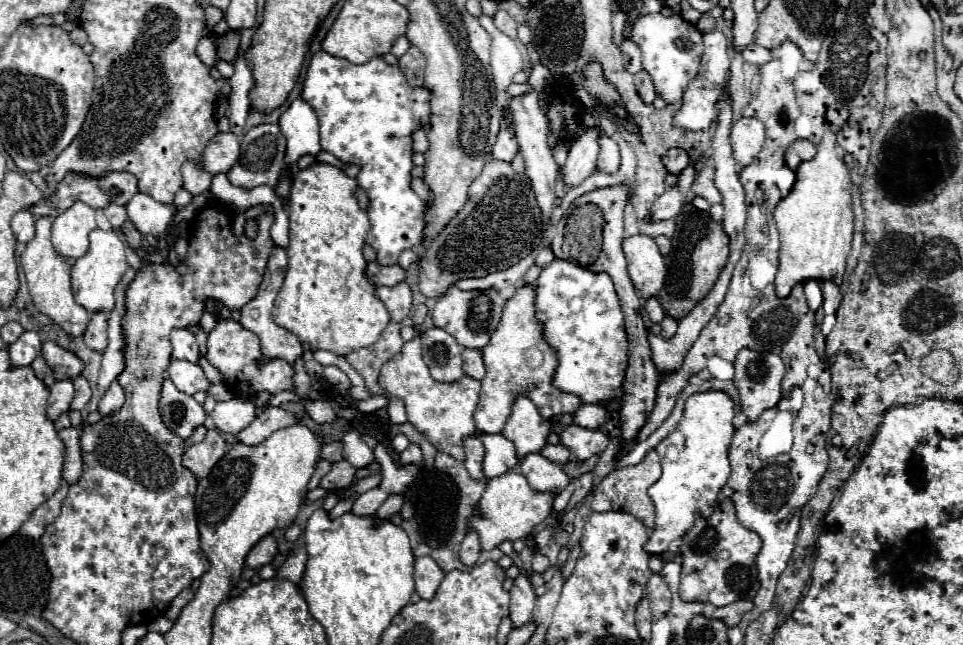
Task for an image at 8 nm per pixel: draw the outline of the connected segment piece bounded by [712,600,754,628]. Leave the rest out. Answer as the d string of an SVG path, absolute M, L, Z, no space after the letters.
M738 600L738 602L732 602L732 604L728 604L728 606L716 608L714 614L712 614L712 618L718 618L718 620L722 620L728 628L732 628L732 626L738 626L740 620L742 620L742 616L744 616L748 610L752 610L752 608L754 608L754 604L752 604L750 600Z

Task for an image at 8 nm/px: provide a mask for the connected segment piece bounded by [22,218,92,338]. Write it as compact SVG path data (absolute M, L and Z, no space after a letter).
M40 218L36 222L36 236L26 244L26 250L22 252L22 268L24 268L30 296L32 296L36 310L52 318L54 324L58 324L70 338L82 336L86 332L86 326L92 314L74 302L74 294L70 288L70 264L66 264L66 258L62 258L50 242L50 220L48 218Z

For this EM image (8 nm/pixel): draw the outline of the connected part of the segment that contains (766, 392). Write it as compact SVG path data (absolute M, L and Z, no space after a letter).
M748 348L738 352L738 356L734 360L734 386L740 392L740 406L748 418L748 422L756 422L764 410L778 406L778 400L782 398L780 382L782 382L784 372L786 372L784 364L782 364L780 356L776 356L776 354L760 354L760 352L754 352Z

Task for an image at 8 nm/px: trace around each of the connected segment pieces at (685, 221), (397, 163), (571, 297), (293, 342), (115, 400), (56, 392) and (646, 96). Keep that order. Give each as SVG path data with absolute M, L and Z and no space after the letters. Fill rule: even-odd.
M686 202L676 216L676 230L672 236L672 252L666 256L668 276L658 292L658 302L664 308L664 314L680 320L684 318L714 286L720 270L728 260L728 236L722 230L720 222L714 222L708 212L700 212L692 202ZM674 248L678 248L680 256L674 256Z
M320 50L310 60L302 100L318 114L322 150L342 162L360 166L362 172L356 180L370 198L368 218L372 228L366 242L376 250L382 266L396 264L402 250L420 244L424 230L424 202L410 188L410 170L414 168L410 134L420 124L428 126L430 122L430 92L408 86L400 68L386 64L382 58L358 66Z
M556 258L544 266L536 286L536 316L544 324L546 342L556 348L560 360L552 384L580 396L584 404L600 404L606 410L618 410L628 366L628 336L610 276Z
M274 246L272 254L270 254L270 260L268 260L268 266L264 270L264 278L260 282L258 294L244 308L240 308L240 324L244 328L252 330L260 338L260 350L262 350L264 358L280 358L280 360L286 360L288 364L294 364L304 354L304 348L302 348L300 340L292 332L278 326L270 316L276 294L278 294L278 290L280 290L280 286L284 282L284 274L286 274L286 252L284 252L284 248Z
M114 382L112 386L110 386L110 390L104 394L104 398L100 400L100 404L98 404L98 410L100 410L100 414L102 416L108 416L108 414L112 414L112 412L118 412L122 406L124 406L124 390L122 390L122 386L118 384L118 382Z
M60 380L54 382L50 388L50 398L48 398L48 418L56 420L62 412L70 410L70 402L74 398L74 388L70 380Z
M640 70L640 72L634 76L634 82L636 82L638 94L642 96L642 100L644 100L646 104L652 104L654 98L656 98L656 90L654 90L654 84L652 84L652 78L648 76L648 72Z

